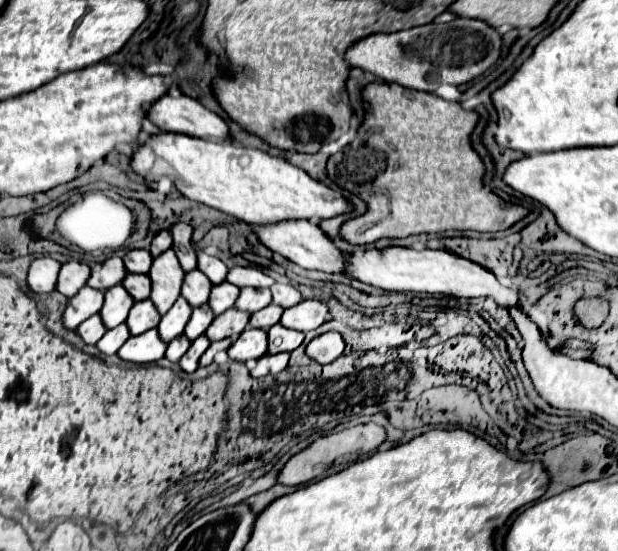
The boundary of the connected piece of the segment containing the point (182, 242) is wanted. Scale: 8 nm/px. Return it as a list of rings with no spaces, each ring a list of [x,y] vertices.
[[[175,223],[171,227],[171,235],[173,235],[173,251],[181,263],[181,269],[187,273],[191,269],[197,267],[197,257],[195,257],[195,251],[193,251],[193,245],[191,245],[191,225],[187,223]]]

